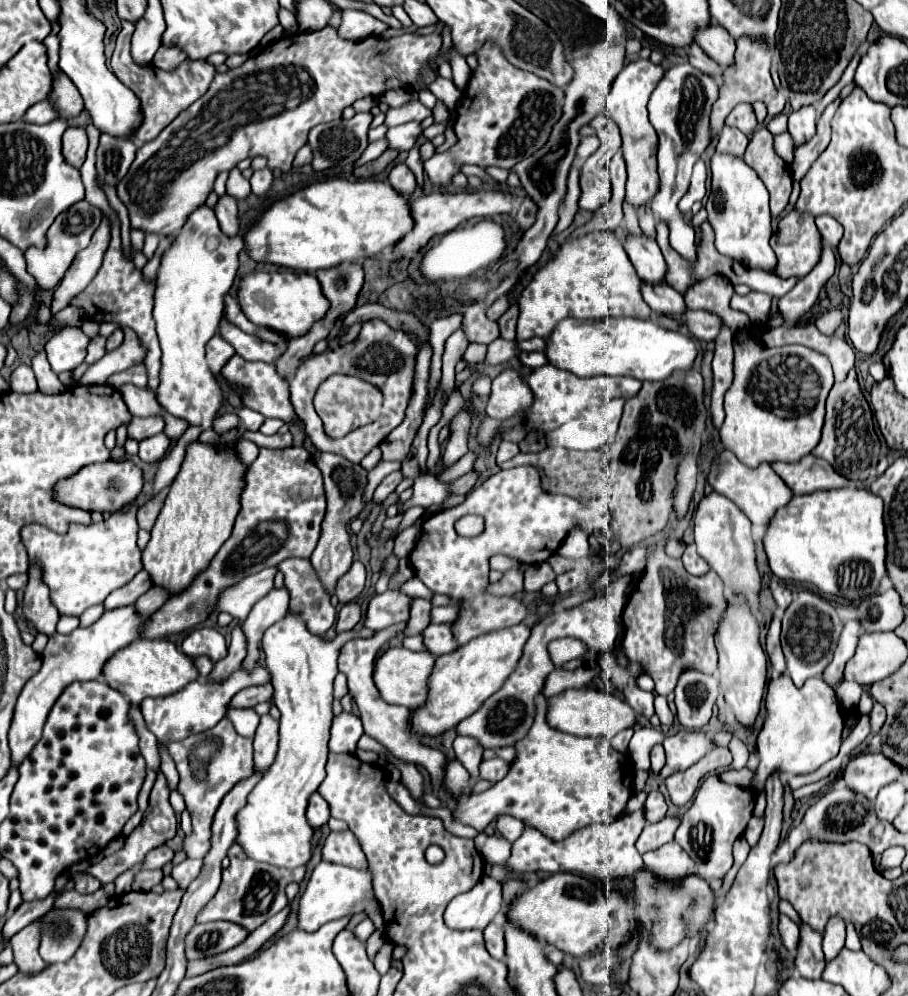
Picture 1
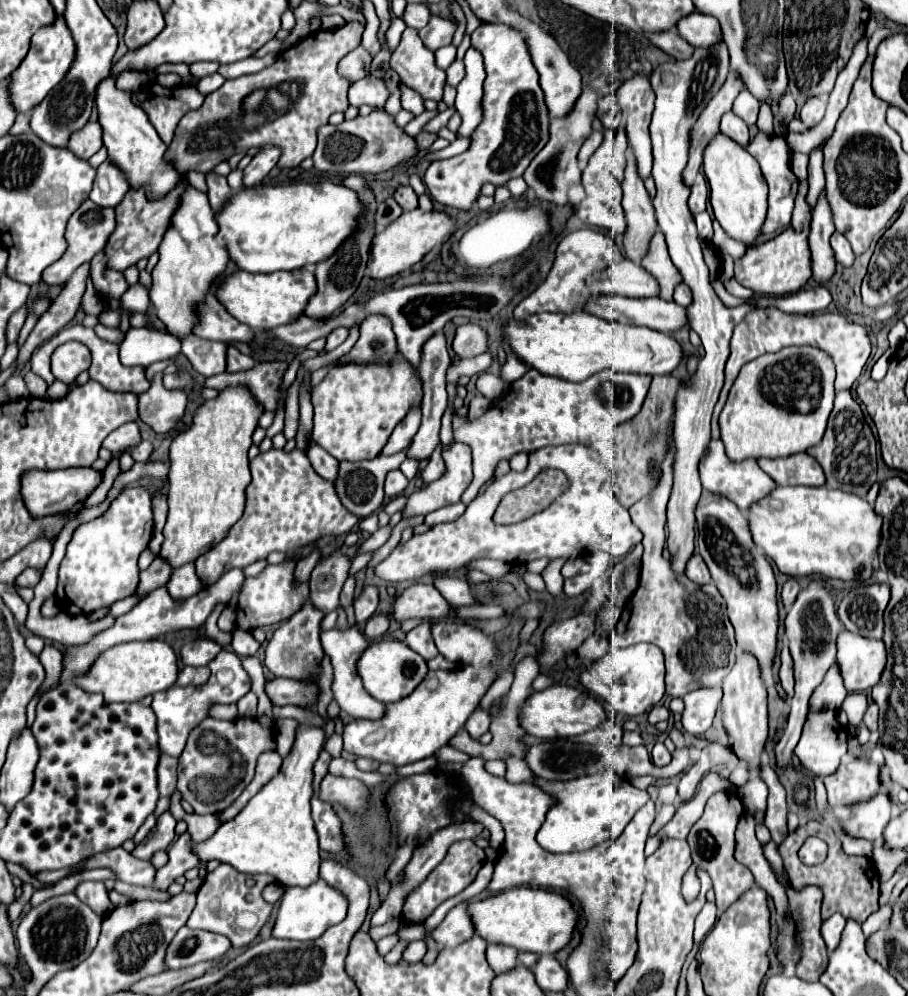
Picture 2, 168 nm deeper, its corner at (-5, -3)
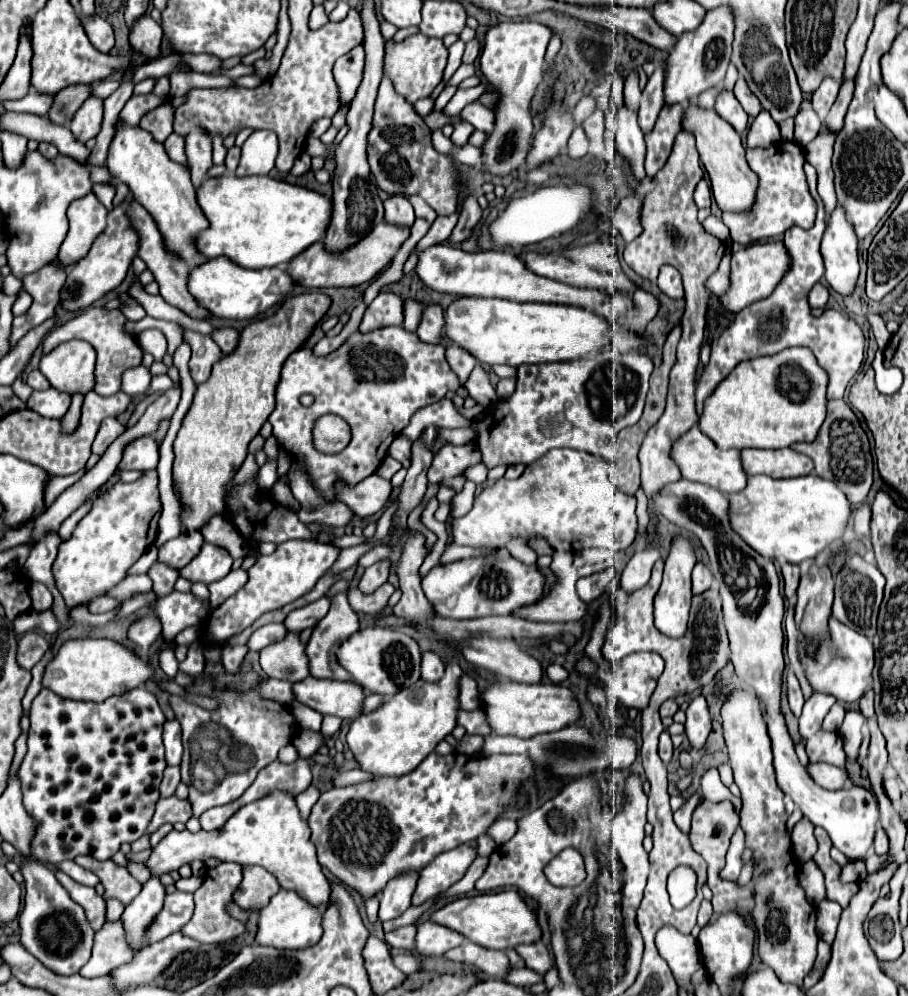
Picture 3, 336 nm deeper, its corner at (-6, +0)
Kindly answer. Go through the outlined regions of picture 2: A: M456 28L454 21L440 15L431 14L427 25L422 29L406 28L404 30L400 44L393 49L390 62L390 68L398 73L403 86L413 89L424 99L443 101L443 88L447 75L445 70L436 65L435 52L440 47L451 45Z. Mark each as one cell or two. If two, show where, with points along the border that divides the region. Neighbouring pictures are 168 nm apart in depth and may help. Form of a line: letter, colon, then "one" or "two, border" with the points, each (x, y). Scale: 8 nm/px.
A: two, border (419, 30), (418, 37), (434, 52)

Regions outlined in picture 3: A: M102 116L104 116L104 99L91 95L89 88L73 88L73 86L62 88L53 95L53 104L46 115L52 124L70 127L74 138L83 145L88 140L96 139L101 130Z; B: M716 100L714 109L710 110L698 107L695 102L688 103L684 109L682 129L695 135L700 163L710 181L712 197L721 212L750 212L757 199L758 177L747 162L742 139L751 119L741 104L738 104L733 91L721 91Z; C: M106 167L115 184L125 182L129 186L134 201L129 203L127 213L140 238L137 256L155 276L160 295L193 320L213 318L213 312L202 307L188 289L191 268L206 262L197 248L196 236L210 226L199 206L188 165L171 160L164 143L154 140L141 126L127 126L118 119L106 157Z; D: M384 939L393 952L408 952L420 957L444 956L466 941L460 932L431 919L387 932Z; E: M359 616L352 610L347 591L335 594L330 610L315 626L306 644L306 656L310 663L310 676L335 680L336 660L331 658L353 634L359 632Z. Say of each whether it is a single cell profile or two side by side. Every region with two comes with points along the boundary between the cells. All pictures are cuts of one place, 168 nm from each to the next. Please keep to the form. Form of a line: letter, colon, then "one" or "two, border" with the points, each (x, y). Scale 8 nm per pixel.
A: two, border (90, 94), (76, 110), (70, 126)
B: two, border (714, 108), (721, 117), (743, 136)
C: two, border (133, 201), (136, 201), (155, 222), (165, 249), (169, 253), (184, 259), (191, 267)
D: two, border (416, 925), (414, 937), (415, 953)
E: one

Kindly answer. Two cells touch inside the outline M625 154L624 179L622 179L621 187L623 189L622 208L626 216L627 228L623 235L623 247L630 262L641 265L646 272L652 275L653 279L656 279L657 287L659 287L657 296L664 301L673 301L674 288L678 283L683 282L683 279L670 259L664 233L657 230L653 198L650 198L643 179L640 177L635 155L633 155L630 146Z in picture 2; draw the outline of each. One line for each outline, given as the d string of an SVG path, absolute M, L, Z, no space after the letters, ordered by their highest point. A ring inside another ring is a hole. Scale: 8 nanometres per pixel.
M628 146L624 166L622 208L626 216L627 228L623 247L629 261L641 265L641 259L648 253L649 243L657 231L653 198L650 198L642 177L637 170L635 155Z
M657 230L649 243L648 253L641 259L642 268L656 279L659 291L657 296L664 301L673 301L676 285L683 282L676 270L665 243L664 233Z

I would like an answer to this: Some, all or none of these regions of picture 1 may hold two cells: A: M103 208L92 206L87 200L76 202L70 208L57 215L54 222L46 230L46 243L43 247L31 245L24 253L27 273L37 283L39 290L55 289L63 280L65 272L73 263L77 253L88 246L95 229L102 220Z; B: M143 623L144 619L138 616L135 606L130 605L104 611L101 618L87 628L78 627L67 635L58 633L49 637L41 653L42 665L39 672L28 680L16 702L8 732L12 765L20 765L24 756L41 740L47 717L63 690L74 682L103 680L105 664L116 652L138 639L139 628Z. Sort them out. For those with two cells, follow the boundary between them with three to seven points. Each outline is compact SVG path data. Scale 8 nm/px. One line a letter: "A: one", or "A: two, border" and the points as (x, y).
A: one
B: one

